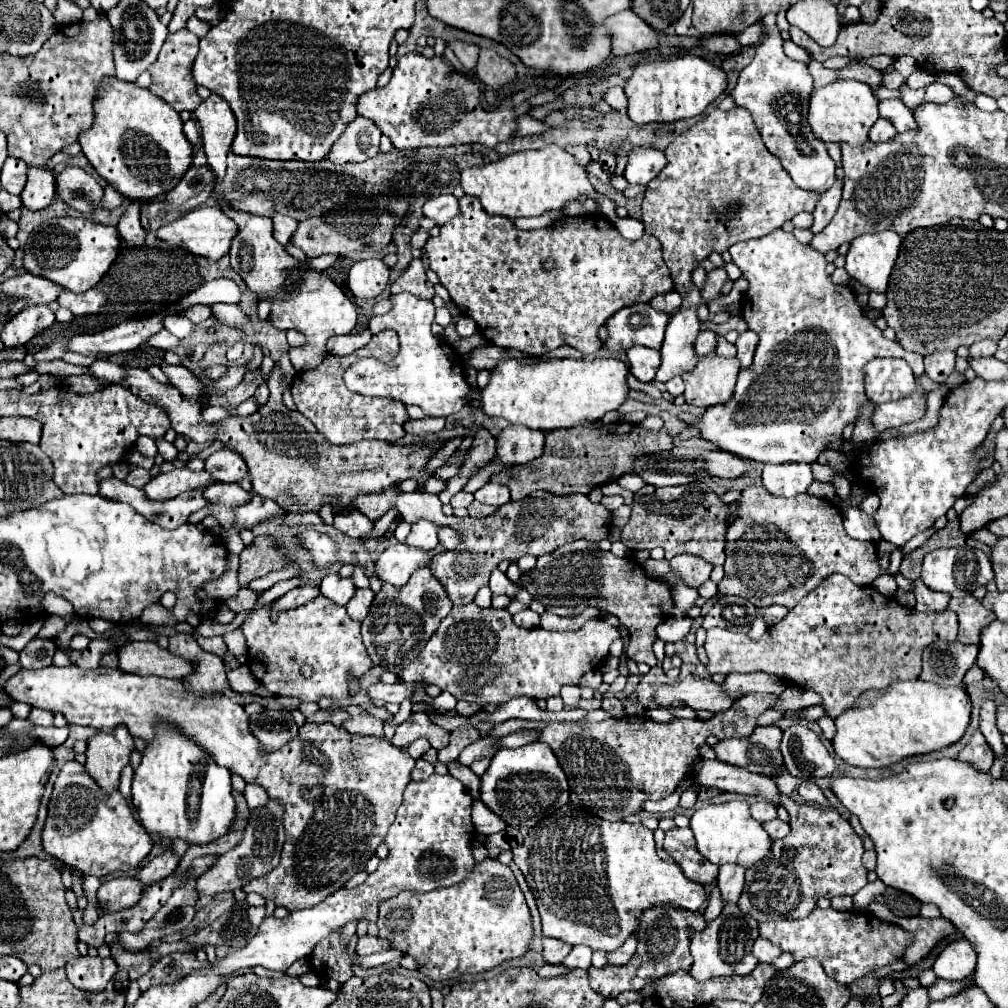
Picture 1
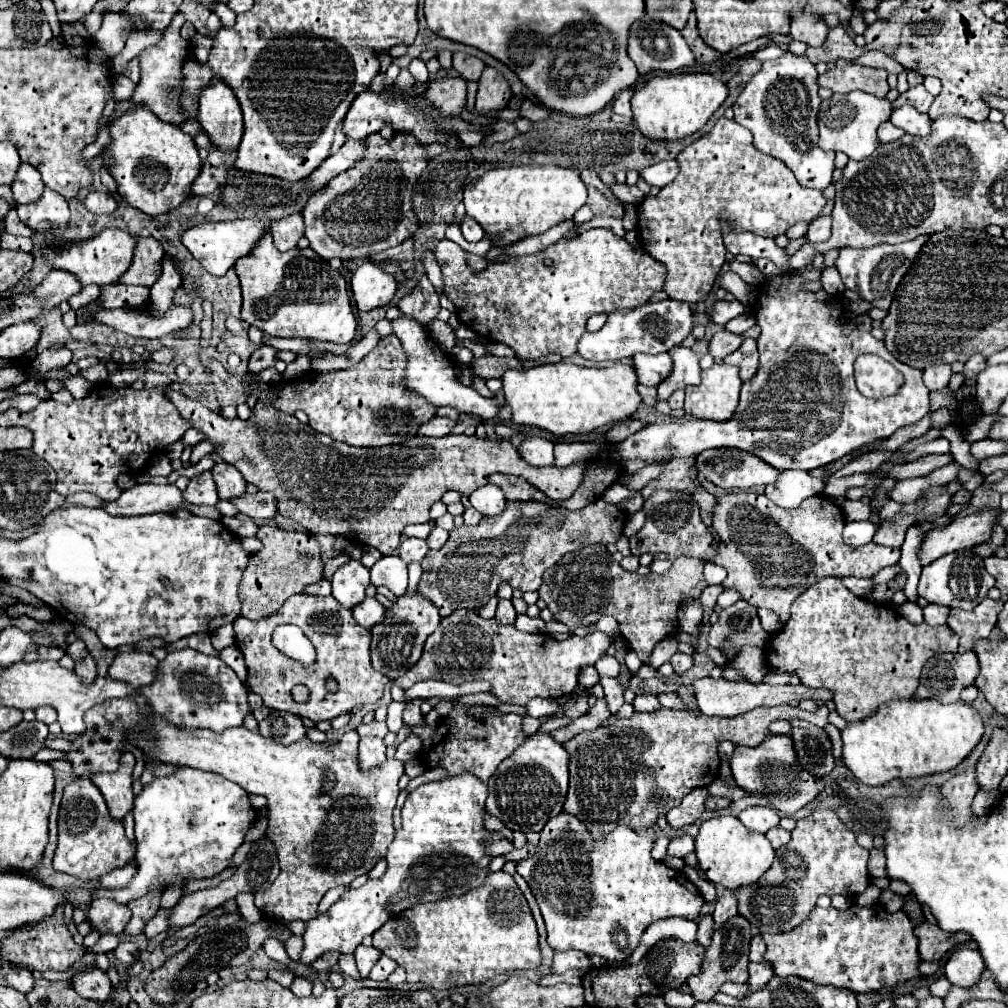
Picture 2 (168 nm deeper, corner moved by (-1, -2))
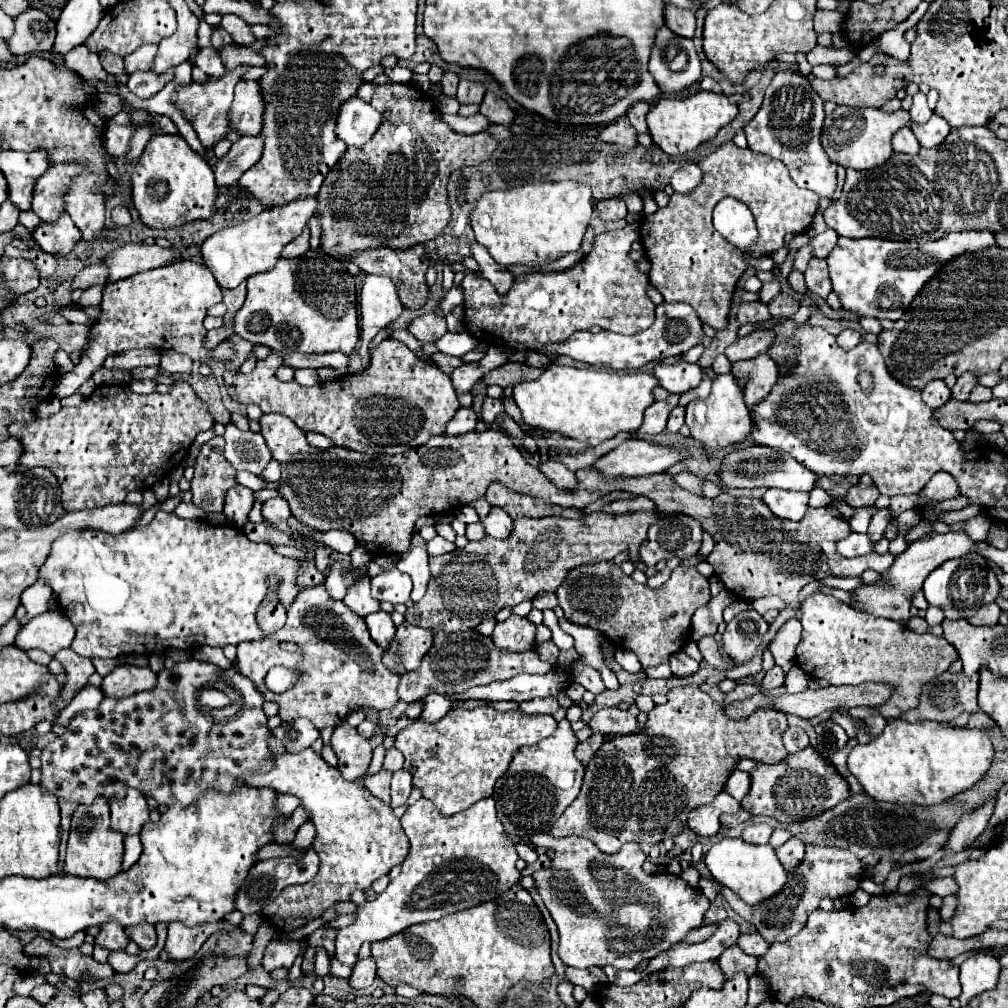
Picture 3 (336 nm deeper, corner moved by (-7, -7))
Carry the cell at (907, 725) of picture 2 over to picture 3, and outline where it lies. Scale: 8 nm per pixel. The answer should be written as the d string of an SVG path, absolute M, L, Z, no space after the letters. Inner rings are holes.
M889 720L881 736L851 750L847 768L863 786L865 794L875 800L905 806L937 806L983 780L991 762L993 746L981 730L949 728L931 720L915 724Z

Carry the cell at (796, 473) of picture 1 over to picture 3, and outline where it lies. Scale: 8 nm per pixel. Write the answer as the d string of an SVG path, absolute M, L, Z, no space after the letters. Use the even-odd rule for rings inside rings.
M769 488L763 498L761 498L769 510L777 518L785 520L801 520L807 510L807 492L789 492L789 490L779 490L779 488Z

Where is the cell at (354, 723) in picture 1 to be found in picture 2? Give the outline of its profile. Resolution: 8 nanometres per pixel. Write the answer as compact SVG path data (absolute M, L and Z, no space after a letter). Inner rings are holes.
M361 737L359 739L359 767L369 769L385 761L385 743L381 737Z

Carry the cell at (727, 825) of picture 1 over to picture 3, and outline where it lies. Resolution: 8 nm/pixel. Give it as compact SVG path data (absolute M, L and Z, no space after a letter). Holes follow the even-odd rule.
M723 838L717 842L709 854L705 856L705 864L711 872L711 876L731 892L735 892L745 904L759 904L767 898L773 898L783 890L783 884L787 882L787 872L783 870L775 850L769 844L763 846L753 846L745 844L739 838Z

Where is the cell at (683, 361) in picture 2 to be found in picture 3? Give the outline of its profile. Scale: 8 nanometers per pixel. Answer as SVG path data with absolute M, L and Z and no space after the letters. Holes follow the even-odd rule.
M671 394L667 400L651 404L645 410L643 426L639 426L639 430L631 432L631 438L643 438L645 440L645 438L651 438L651 436L663 432L667 418L669 418L669 412L677 406L677 402L679 402L679 394Z

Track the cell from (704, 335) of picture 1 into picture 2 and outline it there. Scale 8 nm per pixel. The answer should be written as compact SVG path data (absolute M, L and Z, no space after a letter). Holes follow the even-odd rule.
M721 329L709 341L709 355L723 359L723 357L731 355L735 349L739 349L741 343L743 343L741 335L733 335L733 333Z

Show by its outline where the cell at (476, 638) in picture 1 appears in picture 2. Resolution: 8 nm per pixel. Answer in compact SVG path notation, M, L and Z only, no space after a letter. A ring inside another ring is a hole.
M457 609L457 613L441 619L437 631L427 637L419 663L397 677L395 683L401 689L409 689L423 679L437 679L451 685L489 681L493 685L489 693L501 703L525 705L533 697L559 699L577 689L579 671L585 665L595 665L597 659L607 653L609 645L611 639L601 631L559 641L545 633L523 633L515 625L501 625L495 617L483 619L471 609Z

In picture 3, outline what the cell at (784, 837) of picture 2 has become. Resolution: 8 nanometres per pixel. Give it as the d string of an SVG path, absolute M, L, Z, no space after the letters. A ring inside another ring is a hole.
M789 838L779 850L777 850L777 856L783 864L783 868L789 872L789 870L795 870L799 866L799 860L803 860L805 856L805 846L799 844L797 838Z

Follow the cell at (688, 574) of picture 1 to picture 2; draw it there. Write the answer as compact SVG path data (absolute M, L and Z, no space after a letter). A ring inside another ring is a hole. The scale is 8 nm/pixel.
M587 545L561 557L557 565L543 573L539 599L547 603L547 609L555 619L569 623L571 627L583 627L595 623L601 615L613 615L631 649L643 663L649 663L653 647L665 637L677 633L679 603L689 597L699 597L707 587L703 565L701 559L677 557L665 575L639 575L625 571L617 561L613 561L605 545Z

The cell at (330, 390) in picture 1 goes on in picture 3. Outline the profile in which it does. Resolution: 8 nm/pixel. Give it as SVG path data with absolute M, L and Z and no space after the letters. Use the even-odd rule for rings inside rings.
M387 338L383 340L375 350L373 350L373 360L367 370L359 374L347 374L341 376L333 382L319 382L315 386L301 386L295 380L291 382L281 382L277 380L277 368L283 364L283 358L275 352L271 352L267 358L257 360L255 368L251 374L243 376L239 372L225 372L225 386L229 390L229 396L235 402L241 404L257 404L265 414L275 412L281 416L291 418L303 432L319 432L335 442L335 446L345 446L349 450L357 452L385 452L385 454L397 454L397 452L407 452L411 448L417 448L425 444L431 436L443 434L447 422L455 416L459 410L459 402L451 384L451 378L435 366L425 364L419 360L403 342ZM391 366L413 366L411 378L393 372Z

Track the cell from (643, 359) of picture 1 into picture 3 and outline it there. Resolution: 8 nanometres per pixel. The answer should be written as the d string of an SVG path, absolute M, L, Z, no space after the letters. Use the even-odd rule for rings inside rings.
M687 362L657 364L653 374L659 378L659 384L671 394L697 388L703 378L703 370L697 364L687 364Z

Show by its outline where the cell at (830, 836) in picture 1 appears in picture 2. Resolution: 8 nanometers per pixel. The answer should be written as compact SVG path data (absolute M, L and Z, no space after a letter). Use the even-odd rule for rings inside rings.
M815 809L807 817L797 821L797 827L791 831L791 841L785 847L779 847L775 851L775 861L773 865L765 871L765 875L753 883L753 885L743 885L741 889L735 891L737 901L739 901L739 915L743 915L751 925L755 925L761 933L783 933L791 931L797 925L801 925L809 913L815 907L817 897L821 895L859 895L865 891L865 887L871 883L871 877L867 873L867 857L869 851L857 845L855 835L851 829L843 825L843 821L833 813L831 809Z

